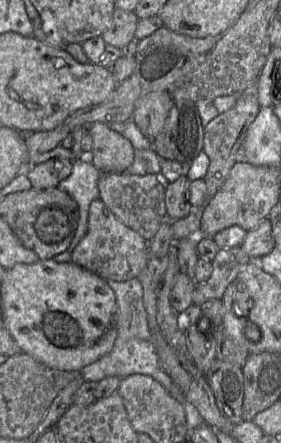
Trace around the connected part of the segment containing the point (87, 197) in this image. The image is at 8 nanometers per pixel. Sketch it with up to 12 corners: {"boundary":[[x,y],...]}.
{"boundary":[[88,157],[73,160],[57,185],[79,207],[77,230],[67,251],[87,232],[89,207],[100,198],[102,174]]}

